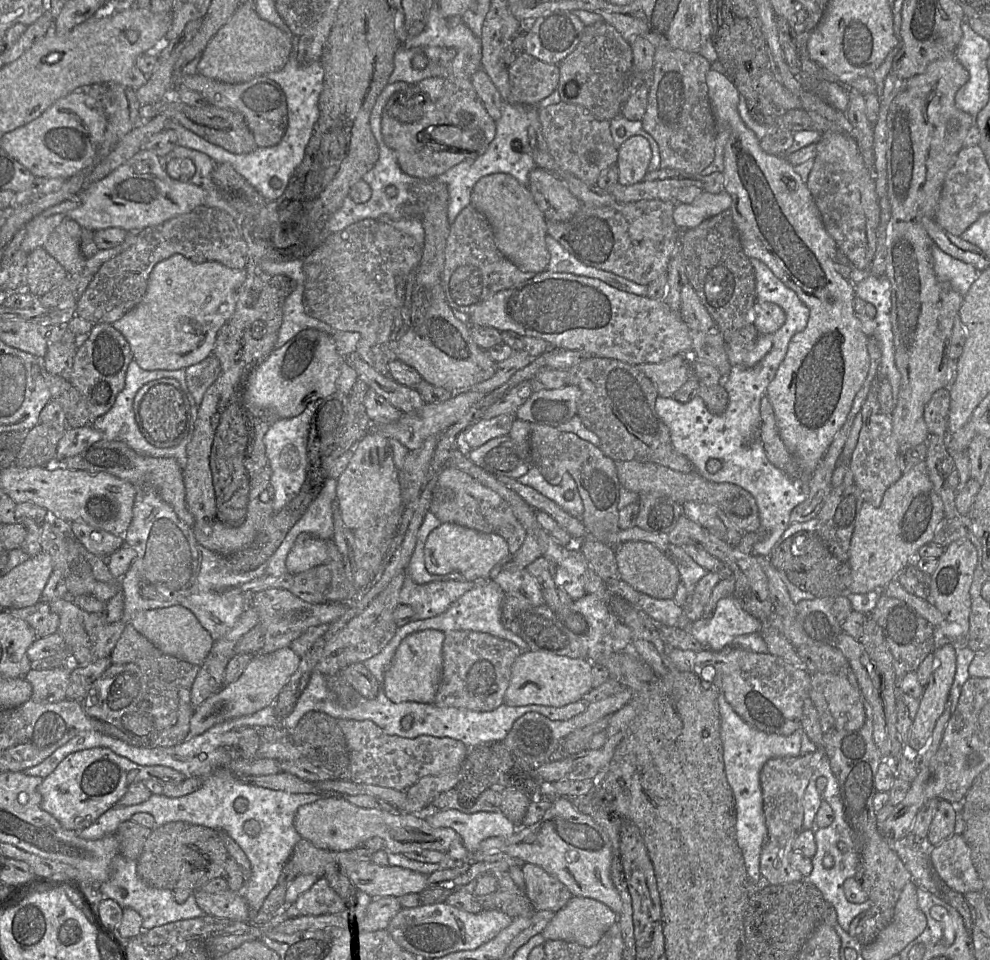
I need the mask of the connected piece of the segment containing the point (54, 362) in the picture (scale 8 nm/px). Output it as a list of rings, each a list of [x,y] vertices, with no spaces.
[[[66,329],[59,341],[49,345],[44,357],[44,368],[47,373],[69,380],[77,349],[75,334]]]

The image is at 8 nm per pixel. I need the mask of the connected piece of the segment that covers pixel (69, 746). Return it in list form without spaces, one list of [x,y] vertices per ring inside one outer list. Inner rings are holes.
[[[313,671],[292,712],[281,722],[278,720],[274,705],[270,704],[254,714],[218,723],[203,734],[189,737],[177,746],[168,748],[139,747],[97,731],[83,731],[56,749],[44,761],[22,772],[27,775],[45,778],[69,754],[85,749],[104,747],[139,765],[165,766],[183,773],[187,778],[200,778],[201,786],[195,792],[185,796],[171,798],[152,794],[148,800],[140,804],[115,805],[104,812],[90,827],[79,831],[78,834],[87,840],[97,840],[108,834],[116,834],[120,824],[131,820],[135,813],[151,814],[155,819],[156,828],[171,822],[187,822],[217,831],[224,831],[237,843],[250,862],[251,873],[244,884],[241,895],[252,912],[256,913],[261,908],[267,895],[277,884],[284,864],[290,859],[295,845],[301,839],[294,826],[297,809],[325,796],[324,794],[287,793],[267,789],[255,786],[235,776],[230,770],[230,764],[235,757],[232,749],[221,745],[221,736],[233,729],[247,727],[259,729],[271,726],[282,728],[285,731],[286,739],[286,731],[293,728],[305,713],[319,712],[327,717],[329,714],[336,719],[341,719],[341,714],[343,714],[341,712],[348,712],[349,706],[350,702],[342,703],[331,690],[326,676]],[[251,819],[256,820],[259,825],[259,832],[254,837],[248,836],[243,830],[244,823]]]

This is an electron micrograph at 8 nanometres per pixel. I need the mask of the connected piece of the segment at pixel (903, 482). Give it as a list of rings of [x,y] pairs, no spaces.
[[[925,462],[904,472],[901,478],[886,490],[878,507],[863,502],[850,544],[848,564],[851,572],[846,594],[866,594],[882,590],[914,561],[920,547],[933,541],[935,531],[943,518],[943,502],[929,479]]]

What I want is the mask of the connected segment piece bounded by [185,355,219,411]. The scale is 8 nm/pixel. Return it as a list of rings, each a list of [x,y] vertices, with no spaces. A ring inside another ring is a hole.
[[[213,355],[185,369],[187,387],[195,400],[197,411],[206,390],[214,383],[218,373],[219,362]]]

